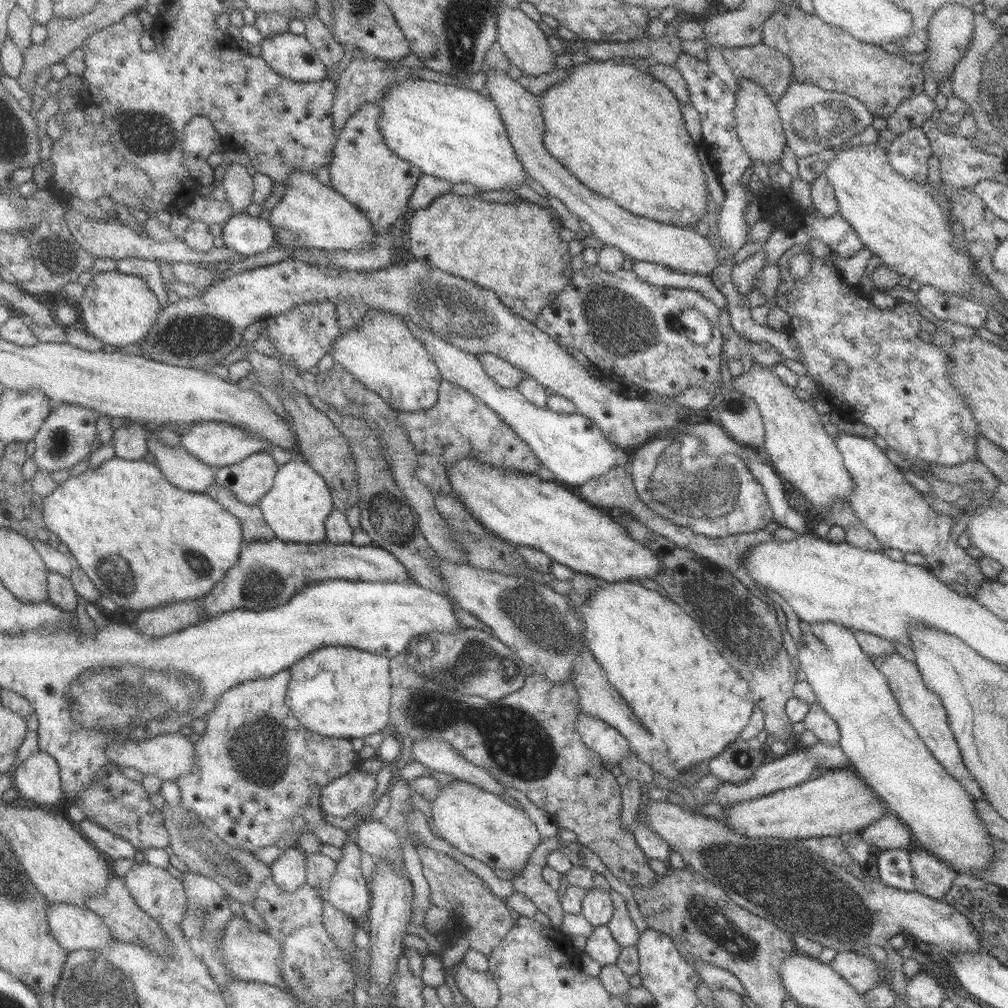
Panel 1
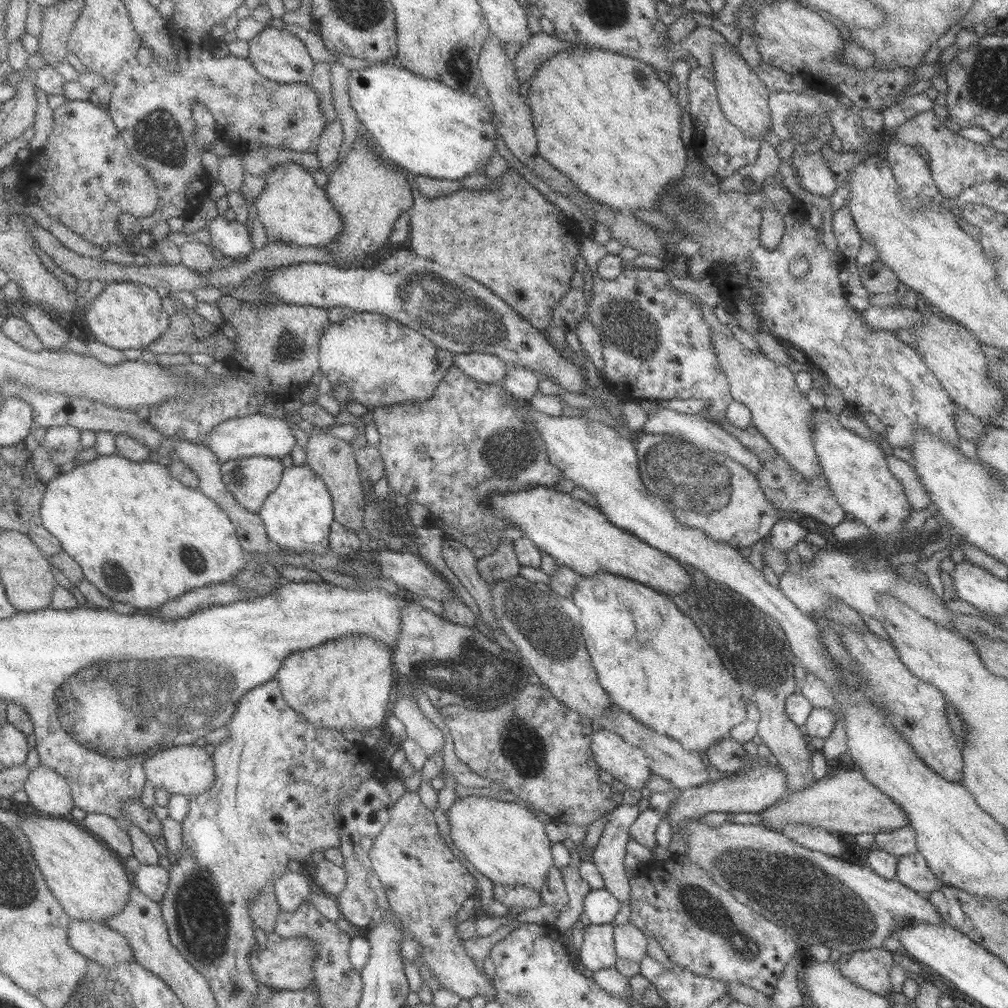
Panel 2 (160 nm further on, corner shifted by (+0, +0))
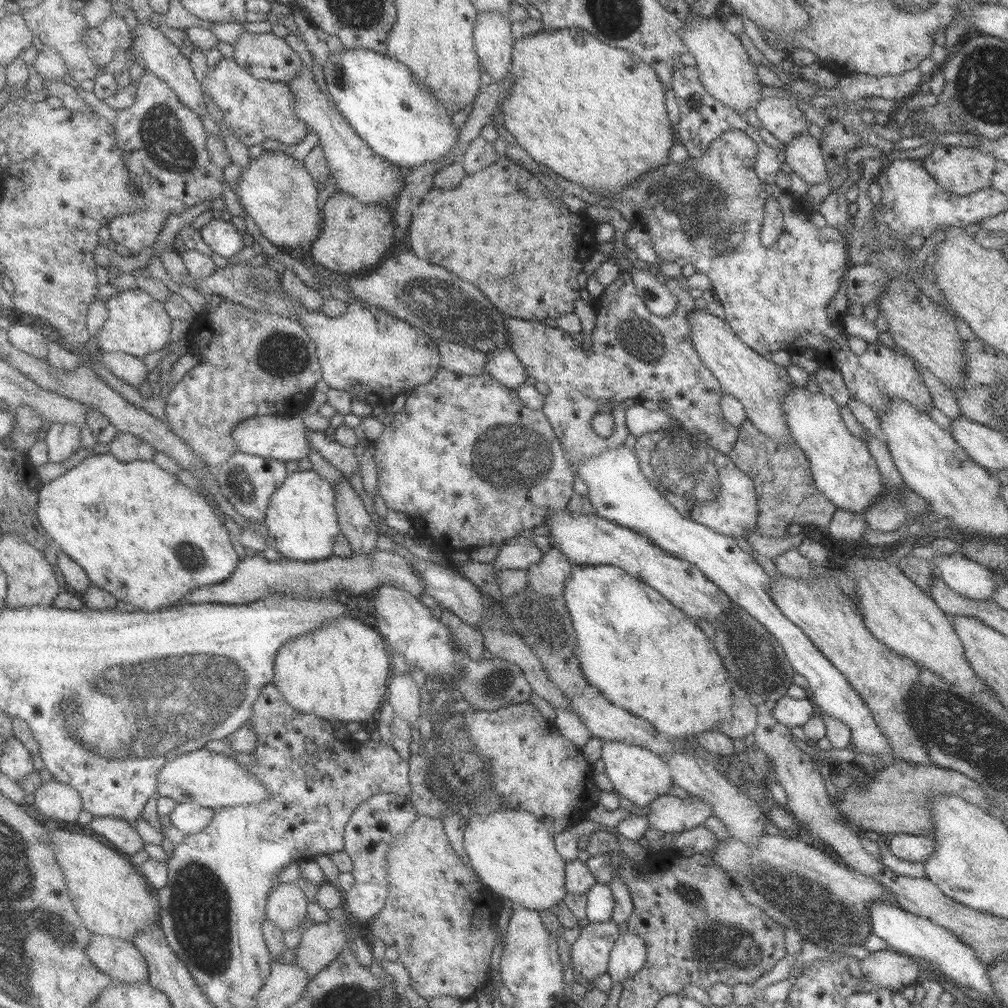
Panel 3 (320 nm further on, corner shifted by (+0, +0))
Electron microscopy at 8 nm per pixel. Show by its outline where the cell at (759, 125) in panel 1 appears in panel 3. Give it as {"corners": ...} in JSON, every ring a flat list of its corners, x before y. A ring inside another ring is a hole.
{"corners":[[722,15,698,18,693,23,686,21,684,28,680,30,680,39,696,60,695,66,699,70,704,88,717,98,716,100,720,100,724,106,732,108,742,116,745,116,748,108,758,106,758,102,762,100,760,90,763,84,760,83,757,69,738,36,724,28]]}

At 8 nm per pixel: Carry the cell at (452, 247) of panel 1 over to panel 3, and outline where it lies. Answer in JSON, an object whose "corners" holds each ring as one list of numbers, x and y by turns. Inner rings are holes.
{"corners":[[502,156,498,162,479,170,471,175,461,178,459,185,451,189,432,187,423,199,418,208,412,213,412,220,409,224,410,230,410,250,416,257,422,260,428,260,430,264,444,266,458,278,472,282,476,288,482,291,482,294,492,302,496,308,508,317,522,319,527,321,540,321,546,318,557,319,559,316,568,313,574,313,574,302,579,298,579,291,582,289,579,285,577,276,584,270,584,264,597,251,597,241,595,239,597,224,586,212,572,210,562,201,560,196,550,191,546,185,540,182,524,166,518,165,514,160,507,156]]}

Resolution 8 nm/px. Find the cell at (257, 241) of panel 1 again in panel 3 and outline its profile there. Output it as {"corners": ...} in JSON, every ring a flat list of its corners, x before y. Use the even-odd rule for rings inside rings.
{"corners":[[213,219,202,228,205,242,214,252,229,259,246,248,244,234,232,223,223,219]]}

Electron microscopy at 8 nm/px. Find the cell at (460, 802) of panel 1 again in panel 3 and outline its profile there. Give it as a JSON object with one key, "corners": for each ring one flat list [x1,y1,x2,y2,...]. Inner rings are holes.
{"corners":[[503,807,490,814,476,814,466,825,463,847,489,890,517,905,541,912,566,896,566,860,557,851,553,834,531,812]]}

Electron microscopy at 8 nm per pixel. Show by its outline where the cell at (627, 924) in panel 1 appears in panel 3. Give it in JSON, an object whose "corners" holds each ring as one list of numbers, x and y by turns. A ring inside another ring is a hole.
{"corners":[[620,934,610,952,607,974,613,984,624,984,632,979,642,968,647,960,646,943,636,934]]}

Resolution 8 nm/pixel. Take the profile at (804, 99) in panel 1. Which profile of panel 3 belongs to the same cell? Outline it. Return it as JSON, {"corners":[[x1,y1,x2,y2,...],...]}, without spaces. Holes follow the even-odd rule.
{"corners":[[788,96,783,99,778,97,762,98,754,110,760,118,761,126,769,130,784,145,793,141,799,134,809,135,808,123,811,122,806,119,795,103,790,102]]}

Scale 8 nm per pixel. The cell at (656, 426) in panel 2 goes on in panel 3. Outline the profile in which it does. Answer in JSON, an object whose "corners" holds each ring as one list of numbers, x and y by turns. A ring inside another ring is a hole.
{"corners":[[636,403,634,406,625,408,624,424,628,428,628,433,636,438,646,433,654,433,657,430,681,427,670,423,672,416,665,410,650,411,642,404]]}

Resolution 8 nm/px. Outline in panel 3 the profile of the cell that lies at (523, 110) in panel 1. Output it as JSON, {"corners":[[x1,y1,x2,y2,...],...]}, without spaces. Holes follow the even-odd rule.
{"corners":[[480,11,473,36,482,68,490,73,493,82,504,79,510,72,514,50,509,18]]}

